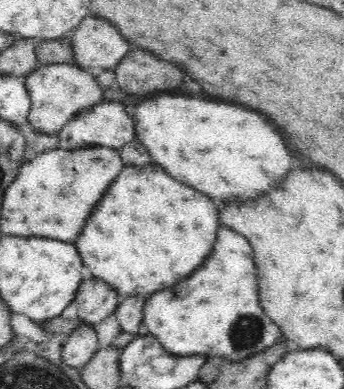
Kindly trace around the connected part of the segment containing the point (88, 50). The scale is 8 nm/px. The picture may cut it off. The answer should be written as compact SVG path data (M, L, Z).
M86 17L68 36L76 65L87 71L114 70L128 53L128 43L106 19Z

